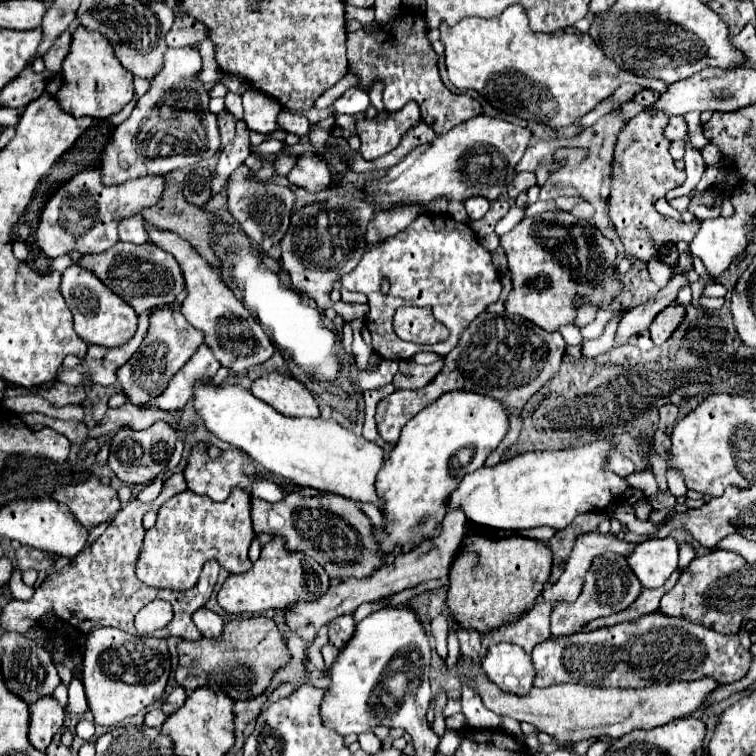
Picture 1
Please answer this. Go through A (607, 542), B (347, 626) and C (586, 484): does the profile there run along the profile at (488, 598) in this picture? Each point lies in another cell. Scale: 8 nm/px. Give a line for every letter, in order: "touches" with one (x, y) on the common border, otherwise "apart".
A: touches (540, 593)
B: apart
C: touches (480, 526)

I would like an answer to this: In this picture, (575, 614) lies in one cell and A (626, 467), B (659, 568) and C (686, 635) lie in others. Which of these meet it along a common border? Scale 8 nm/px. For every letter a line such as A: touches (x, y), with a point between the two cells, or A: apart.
A: apart
B: touches (634, 573)
C: touches (566, 635)

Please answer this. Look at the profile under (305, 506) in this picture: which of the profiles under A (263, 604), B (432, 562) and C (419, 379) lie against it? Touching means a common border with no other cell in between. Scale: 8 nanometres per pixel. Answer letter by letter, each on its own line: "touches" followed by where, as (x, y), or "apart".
A: touches (304, 555)
B: touches (360, 576)
C: apart

